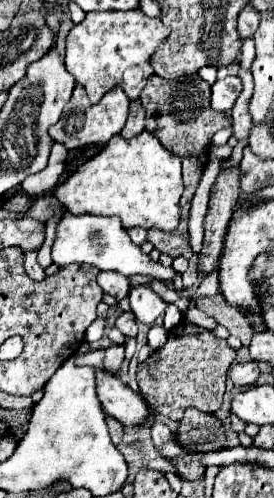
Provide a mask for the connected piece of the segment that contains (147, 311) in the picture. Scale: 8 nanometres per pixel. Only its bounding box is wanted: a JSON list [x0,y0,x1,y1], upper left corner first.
[130,286,166,324]

